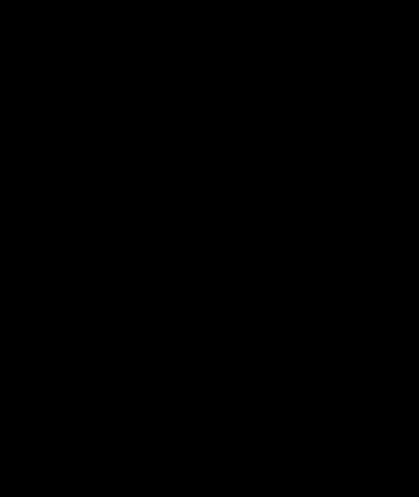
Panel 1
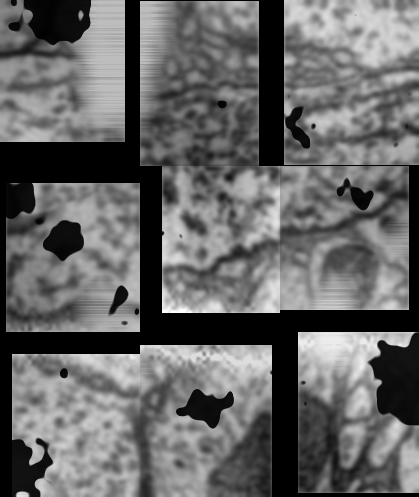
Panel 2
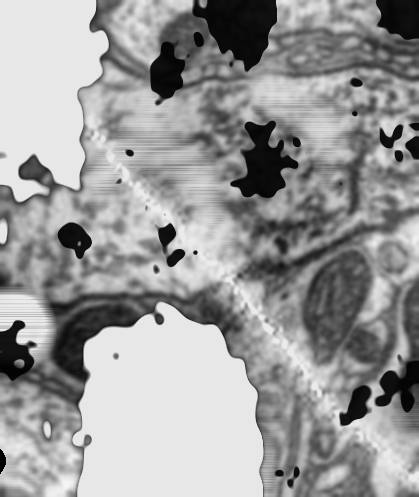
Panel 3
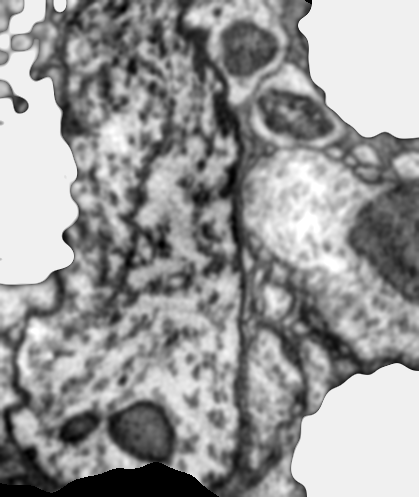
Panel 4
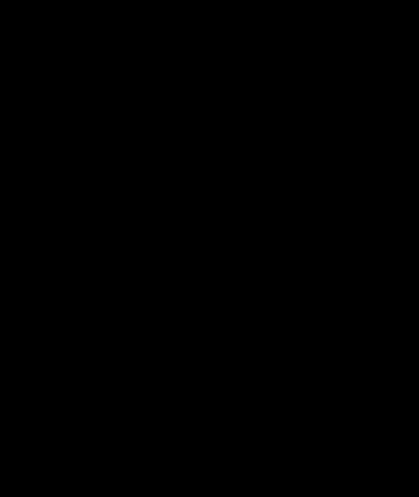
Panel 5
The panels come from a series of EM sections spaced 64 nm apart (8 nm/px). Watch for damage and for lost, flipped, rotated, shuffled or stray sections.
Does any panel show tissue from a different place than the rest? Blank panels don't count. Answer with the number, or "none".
none

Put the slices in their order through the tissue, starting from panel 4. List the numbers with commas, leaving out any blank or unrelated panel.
4, 2, 3

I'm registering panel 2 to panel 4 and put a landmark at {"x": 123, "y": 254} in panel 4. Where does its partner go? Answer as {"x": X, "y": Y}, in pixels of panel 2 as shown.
{"x": 189, "y": 145}

